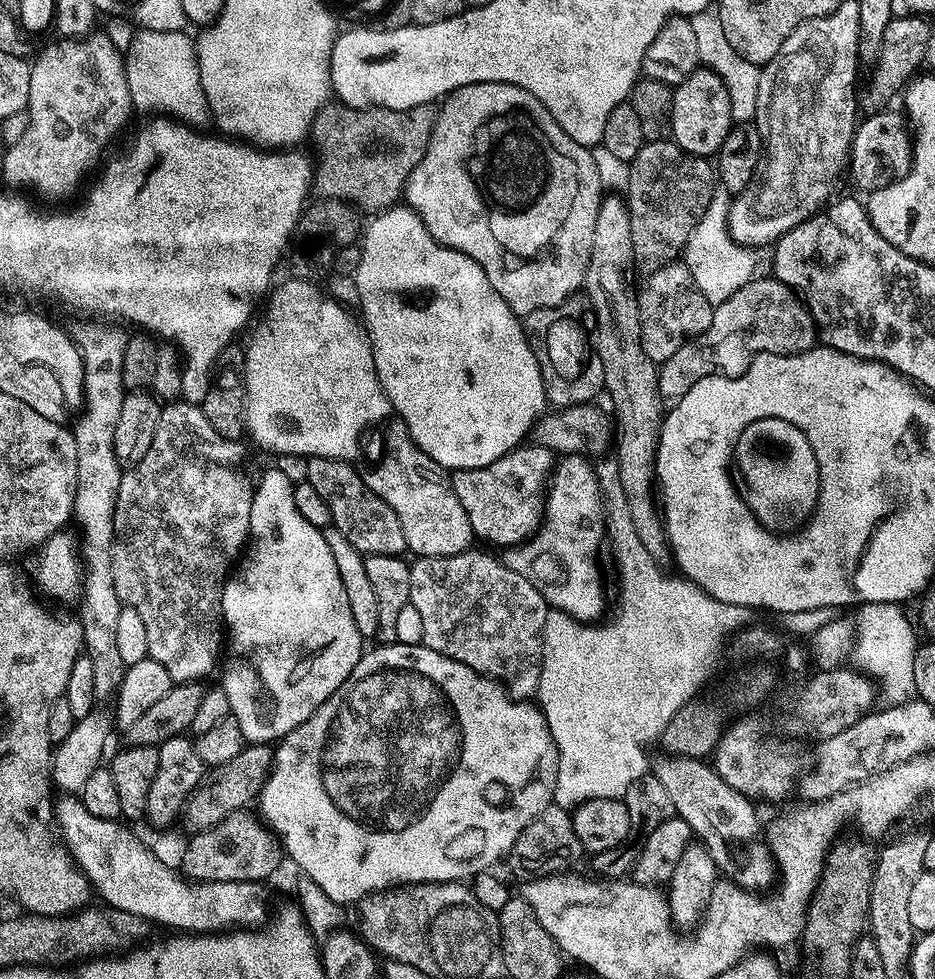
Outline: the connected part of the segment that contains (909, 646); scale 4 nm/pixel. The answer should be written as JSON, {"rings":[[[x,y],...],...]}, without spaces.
{"rings":[[[878,602],[877,604],[861,604],[855,609],[856,612],[856,624],[854,623],[854,643],[851,645],[850,649],[850,660],[853,660],[855,667],[859,669],[864,676],[871,678],[875,683],[880,683],[880,688],[884,691],[885,701],[888,702],[903,702],[909,699],[910,693],[912,692],[912,683],[914,682],[914,654],[916,653],[918,647],[918,639],[916,640],[916,628],[917,625],[914,623],[912,625],[912,620],[910,617],[904,613],[905,609],[898,604],[887,604],[886,602]]]}

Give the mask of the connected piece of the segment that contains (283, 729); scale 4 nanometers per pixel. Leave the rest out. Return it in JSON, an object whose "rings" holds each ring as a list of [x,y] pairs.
{"rings":[[[272,468],[269,472],[258,476],[254,502],[250,506],[250,530],[248,531],[250,547],[243,559],[239,561],[240,573],[237,576],[236,573],[229,575],[222,590],[220,614],[223,627],[226,629],[226,655],[222,660],[222,668],[224,664],[225,672],[222,687],[230,702],[230,714],[238,722],[245,741],[253,744],[279,742],[285,736],[289,736],[302,722],[309,720],[318,710],[318,706],[322,706],[322,702],[326,702],[330,698],[330,694],[334,694],[334,690],[338,690],[338,686],[342,686],[342,682],[346,682],[346,678],[354,670],[354,666],[358,666],[362,655],[362,647],[360,648],[362,637],[358,626],[354,626],[354,618],[350,614],[350,602],[346,598],[346,586],[342,586],[342,578],[338,578],[338,566],[334,563],[334,554],[330,554],[330,546],[326,546],[323,531],[310,526],[310,522],[306,522],[306,518],[302,518],[302,514],[298,514],[298,506],[294,506],[293,487],[294,480],[291,480],[280,468]]]}

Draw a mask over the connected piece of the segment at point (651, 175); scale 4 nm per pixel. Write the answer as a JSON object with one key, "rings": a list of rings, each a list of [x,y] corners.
{"rings":[[[671,139],[647,141],[642,150],[638,150],[638,154],[628,164],[626,203],[630,214],[630,242],[634,242],[636,263],[645,273],[675,261],[683,253],[690,234],[694,234],[702,214],[706,214],[712,196],[717,191],[718,177],[711,159],[691,156]]]}

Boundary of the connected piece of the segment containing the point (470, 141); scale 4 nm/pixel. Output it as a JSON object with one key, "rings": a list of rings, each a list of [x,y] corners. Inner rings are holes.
{"rings":[[[498,82],[462,86],[439,105],[434,130],[426,146],[426,154],[422,162],[414,166],[406,185],[407,207],[418,214],[428,233],[447,248],[453,248],[474,258],[474,262],[478,262],[478,266],[486,270],[490,286],[494,286],[494,290],[502,294],[506,306],[510,306],[510,310],[514,310],[521,318],[529,316],[534,310],[558,306],[563,300],[575,297],[583,289],[586,270],[590,266],[590,246],[594,246],[594,222],[598,222],[601,199],[602,185],[598,178],[598,166],[594,166],[591,151],[574,142],[574,138],[570,138],[570,134],[566,134],[566,130],[562,130],[562,126],[554,122],[550,110],[546,110],[546,106],[542,106],[542,102],[534,98],[534,94],[513,84]]]}

